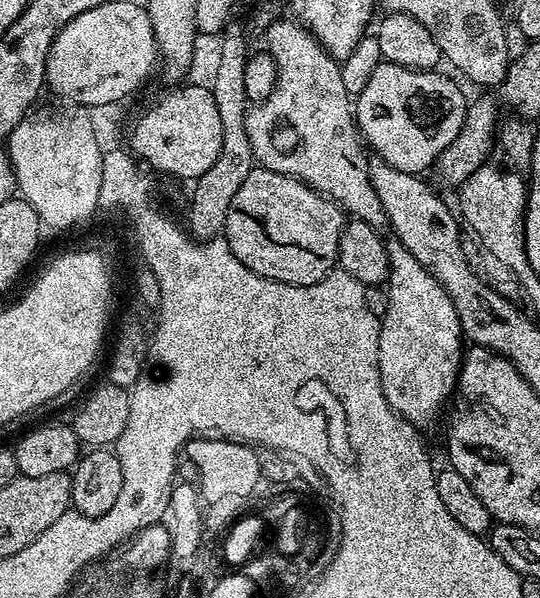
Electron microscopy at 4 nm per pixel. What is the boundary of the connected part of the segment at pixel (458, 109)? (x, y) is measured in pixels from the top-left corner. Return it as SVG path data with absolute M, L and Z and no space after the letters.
M380 60L378 64L375 70L366 74L368 82L365 89L354 98L355 123L362 140L370 148L371 145L375 148L374 156L406 173L422 174L422 169L427 169L430 165L432 168L440 154L457 139L466 117L468 98L463 98L457 82L450 81L440 71L410 69L384 60Z

